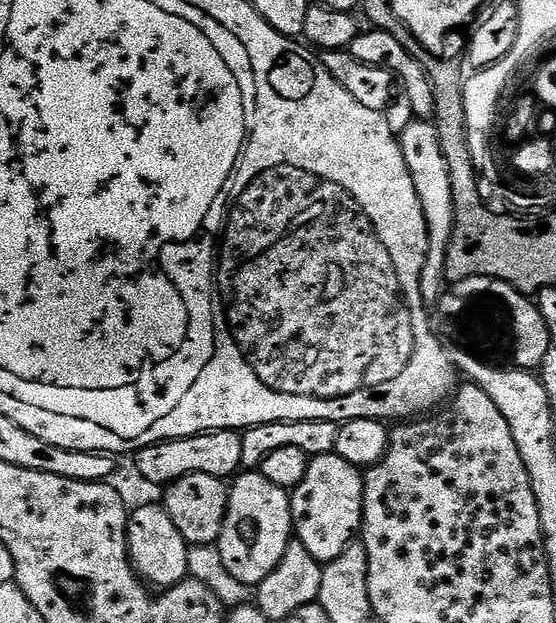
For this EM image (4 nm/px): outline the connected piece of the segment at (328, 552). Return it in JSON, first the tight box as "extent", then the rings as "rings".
{"extent":[291,453,364,564],"rings":[[[335,453],[308,460],[306,477],[291,488],[292,529],[295,538],[306,545],[306,553],[320,564],[334,561],[361,534],[364,522],[364,475]]]}

